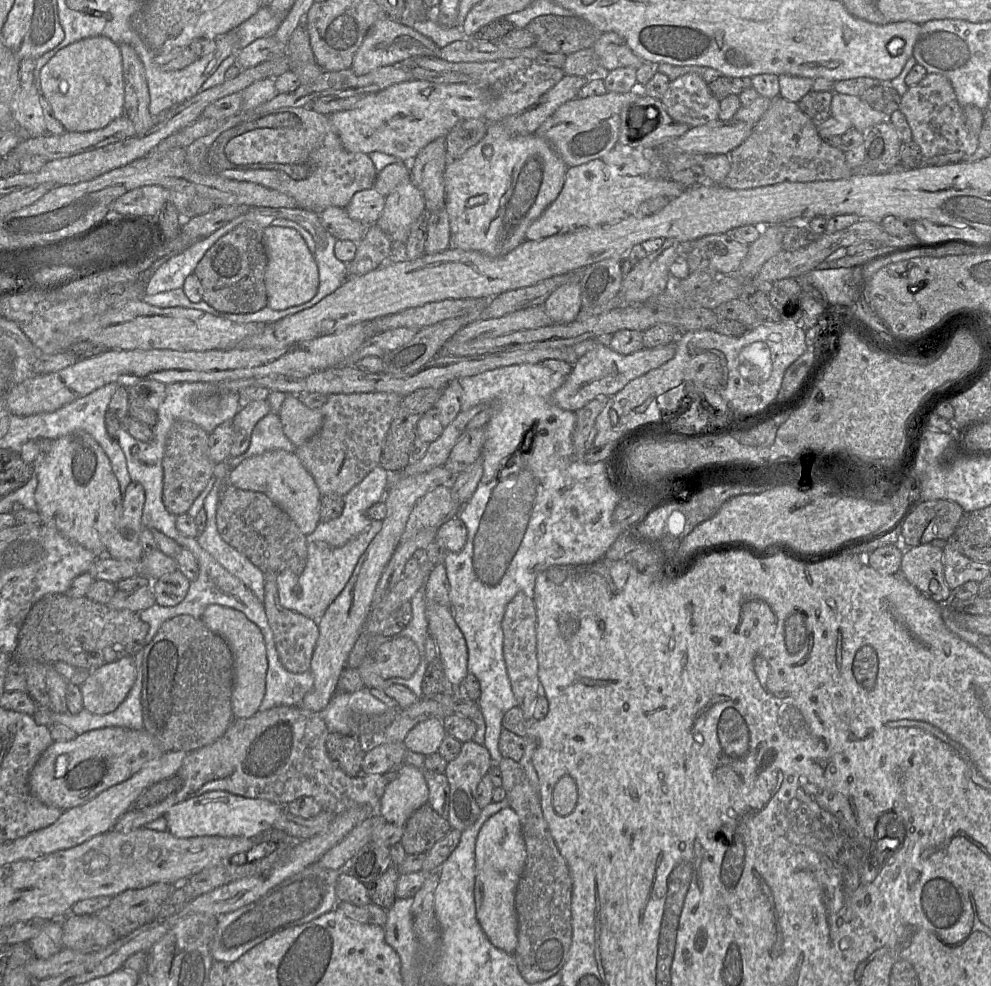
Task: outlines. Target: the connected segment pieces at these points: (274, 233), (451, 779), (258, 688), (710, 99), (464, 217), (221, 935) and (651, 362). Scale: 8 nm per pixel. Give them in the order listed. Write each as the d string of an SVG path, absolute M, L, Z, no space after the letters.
M268 226L264 228L263 240L268 258L264 277L267 306L284 310L311 300L318 290L318 266L299 232L288 227Z
M472 740L463 743L458 756L447 763L444 775L449 783L448 823L452 829L462 833L477 821L482 811L476 802L477 786L491 767L492 760L489 751Z
M208 605L200 618L216 634L221 635L229 644L234 656L234 684L231 707L235 719L249 718L258 712L265 695L268 660L263 634L260 628L250 621L244 613L221 606Z
M697 73L670 81L661 101L674 121L691 128L718 120L720 102Z
M490 122L486 136L460 158L449 161L444 172L445 208L449 215L451 245L500 257L525 241L530 225L560 194L567 165L543 138L531 134L513 136L501 124Z
M317 861L269 889L252 903L219 916L211 943L213 960L231 964L274 934L308 923L334 909L338 902L336 882L342 871L343 868L322 868Z
M599 341L576 361L565 382L553 393L553 402L562 409L576 412L598 396L614 396L631 380L671 360L675 353L676 342L623 355Z

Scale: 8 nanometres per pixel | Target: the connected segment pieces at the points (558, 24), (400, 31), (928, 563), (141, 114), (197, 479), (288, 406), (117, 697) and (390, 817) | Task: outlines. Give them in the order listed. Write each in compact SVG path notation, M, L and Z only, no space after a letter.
M543 15L525 28L535 37L535 45L543 52L569 55L592 48L603 34L591 23L578 17Z
M388 17L380 18L367 31L354 56L351 69L356 75L364 75L376 68L393 65L418 56L437 57L438 49L439 47L431 39L404 23L392 21Z
M930 543L905 549L901 576L918 591L939 604L947 604L952 591L945 580L943 549Z
M128 44L118 45L122 58L125 114L134 123L137 134L144 135L155 126L149 112L149 92L145 67L135 49Z
M183 420L175 421L167 433L162 460L162 501L165 509L174 516L187 513L213 475L216 464L210 460L208 455L208 439L209 433L195 424Z
M288 393L279 410L283 431L299 447L322 427L323 414L319 408L309 408L295 394Z
M133 656L92 670L79 686L83 708L98 715L113 712L126 699L136 678Z
M402 764L396 778L386 785L377 813L386 822L403 827L411 814L427 803L428 794L424 772Z

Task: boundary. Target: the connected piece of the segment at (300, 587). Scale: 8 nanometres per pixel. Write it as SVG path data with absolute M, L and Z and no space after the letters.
M377 465L365 478L343 496L341 515L330 521L320 521L315 530L306 535L308 556L300 574L285 570L278 574L279 603L282 607L300 613L317 624L331 603L345 588L352 573L373 538L380 532L382 521L367 516L367 509L384 499L390 473Z

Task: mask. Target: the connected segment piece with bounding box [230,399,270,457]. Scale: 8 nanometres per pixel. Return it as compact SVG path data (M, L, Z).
M267 399L250 402L237 412L232 420L233 443L230 457L238 456L247 450L254 426L269 412L270 405Z

